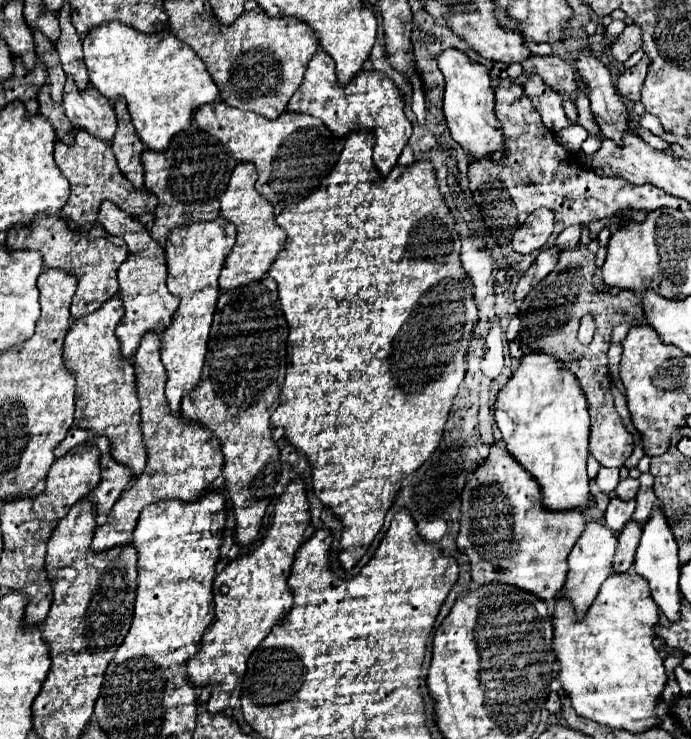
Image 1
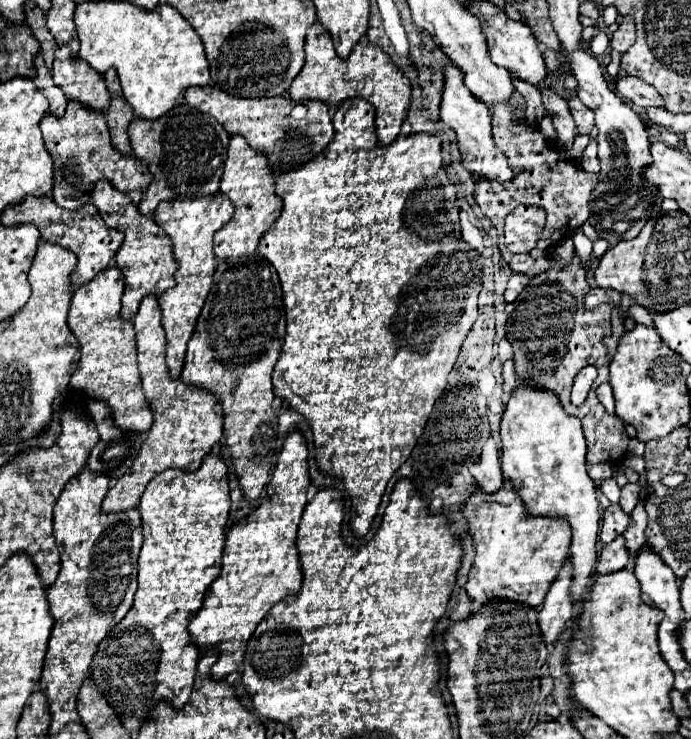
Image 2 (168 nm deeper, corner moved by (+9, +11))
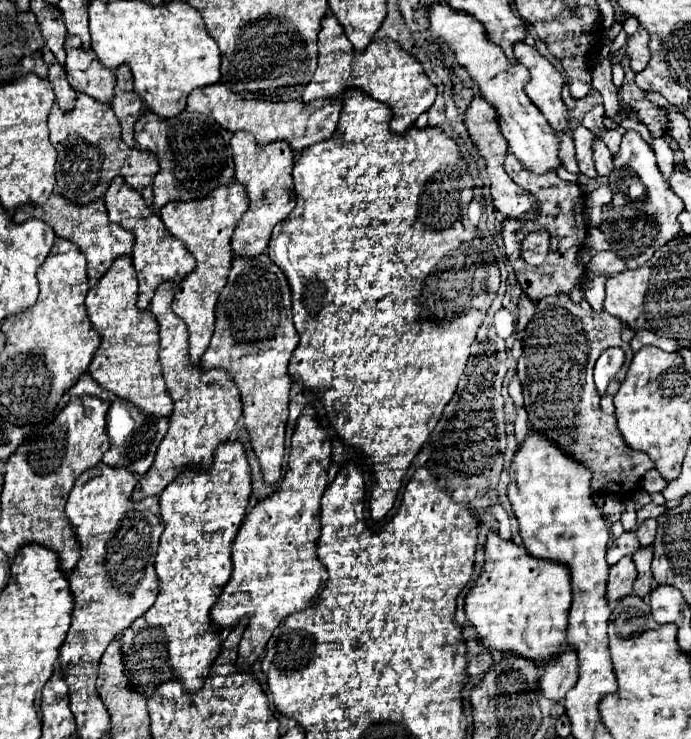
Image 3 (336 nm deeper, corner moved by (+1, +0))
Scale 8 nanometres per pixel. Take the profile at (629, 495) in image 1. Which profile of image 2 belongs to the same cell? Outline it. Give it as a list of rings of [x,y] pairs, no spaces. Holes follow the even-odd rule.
[[[626,483],[620,491],[622,491],[622,495],[620,495],[620,507],[626,513],[630,513],[636,507],[638,499],[640,499],[640,487],[638,487],[638,483]]]

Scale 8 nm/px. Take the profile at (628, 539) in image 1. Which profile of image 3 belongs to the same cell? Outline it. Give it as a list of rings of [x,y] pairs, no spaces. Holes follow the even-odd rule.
[[[624,556],[616,566],[610,568],[608,592],[606,592],[608,602],[614,604],[614,602],[630,596],[634,580],[636,580],[636,566],[632,562],[632,556]]]

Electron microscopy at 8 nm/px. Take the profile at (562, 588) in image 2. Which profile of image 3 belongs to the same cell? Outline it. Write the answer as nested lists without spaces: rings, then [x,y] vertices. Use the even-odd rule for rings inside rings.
[[[566,646],[566,650],[548,664],[540,674],[540,690],[548,700],[562,702],[566,692],[576,684],[578,680],[578,660],[572,648]]]

